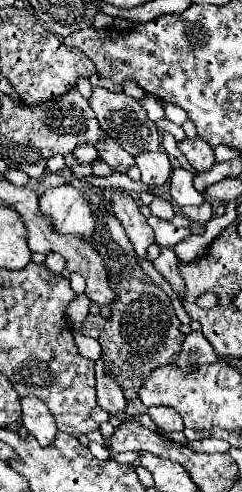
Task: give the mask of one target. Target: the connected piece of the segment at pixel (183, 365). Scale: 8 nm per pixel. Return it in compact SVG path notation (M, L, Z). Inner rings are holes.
M191 331L181 345L181 353L179 353L175 365L181 371L193 373L195 369L215 363L215 361L219 361L219 355L211 347L211 343L205 339L205 335L201 331Z

